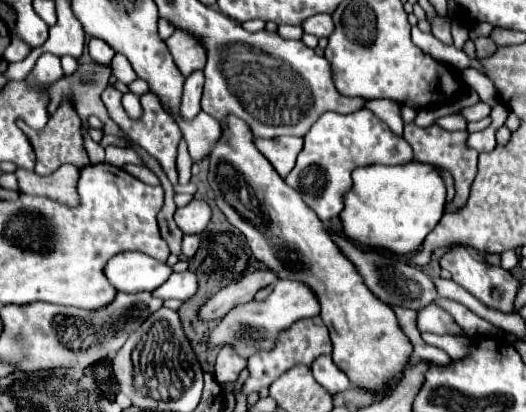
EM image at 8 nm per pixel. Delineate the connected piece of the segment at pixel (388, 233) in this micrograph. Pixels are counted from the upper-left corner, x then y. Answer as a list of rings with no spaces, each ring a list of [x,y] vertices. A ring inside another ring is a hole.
[[[422,162],[402,166],[366,166],[352,174],[352,188],[344,194],[344,210],[340,212],[342,232],[348,240],[368,248],[382,248],[392,254],[410,254],[420,248],[428,232],[444,214],[446,188],[440,174]]]

